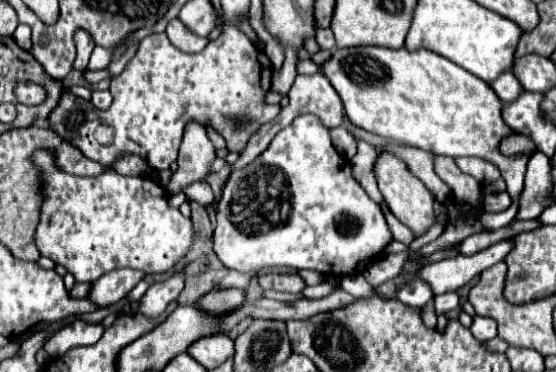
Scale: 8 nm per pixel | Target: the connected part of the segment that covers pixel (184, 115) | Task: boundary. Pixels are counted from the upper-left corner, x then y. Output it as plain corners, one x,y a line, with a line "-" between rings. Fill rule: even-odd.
224,25
224,33
218,39
210,41
206,49
200,53
184,53
168,41
166,33
152,33
140,41
136,55
126,63
124,71
116,79
112,79
110,93
114,101
110,109
106,111
98,109
94,115
82,115
82,99
64,93
58,107
50,113
48,119
50,119
50,127
58,135
74,143
88,159
94,159
102,165
112,165
112,161
120,153
134,153
144,157
150,167
162,171
162,169
170,169
170,163
178,159
182,135
190,121
198,121
204,127
212,125
224,137
228,151
242,151
246,147
246,141
254,135
258,123
264,125
266,121
274,119
280,113
280,105
264,103
270,85
272,85
270,59
262,49
250,43
236,27
-
230,117
254,117
254,125
250,125
250,129
234,129
234,125
230,125
-
98,125
110,125
116,131
114,141
110,145
102,145
96,141
94,131

